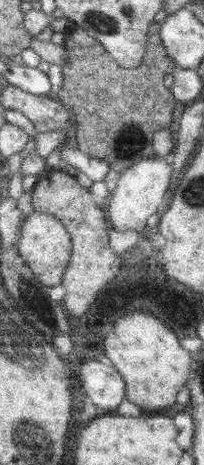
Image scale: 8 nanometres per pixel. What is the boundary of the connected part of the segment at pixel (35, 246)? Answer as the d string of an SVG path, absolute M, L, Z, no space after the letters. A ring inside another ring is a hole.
M34 211L23 218L20 229L21 239L16 245L18 254L30 266L31 271L35 273L35 277L47 287L61 284L72 250L71 238L65 226L54 215Z

